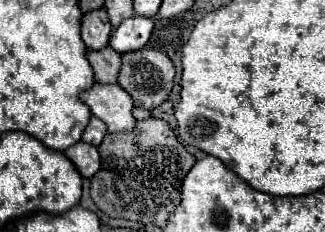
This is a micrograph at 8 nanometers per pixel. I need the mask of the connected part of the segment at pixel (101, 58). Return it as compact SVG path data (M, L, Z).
M105 47L105 49L99 49L99 51L87 49L85 55L87 55L87 61L93 67L95 81L117 83L117 73L119 73L119 67L121 67L121 59L119 59L117 51L113 51L111 47Z

